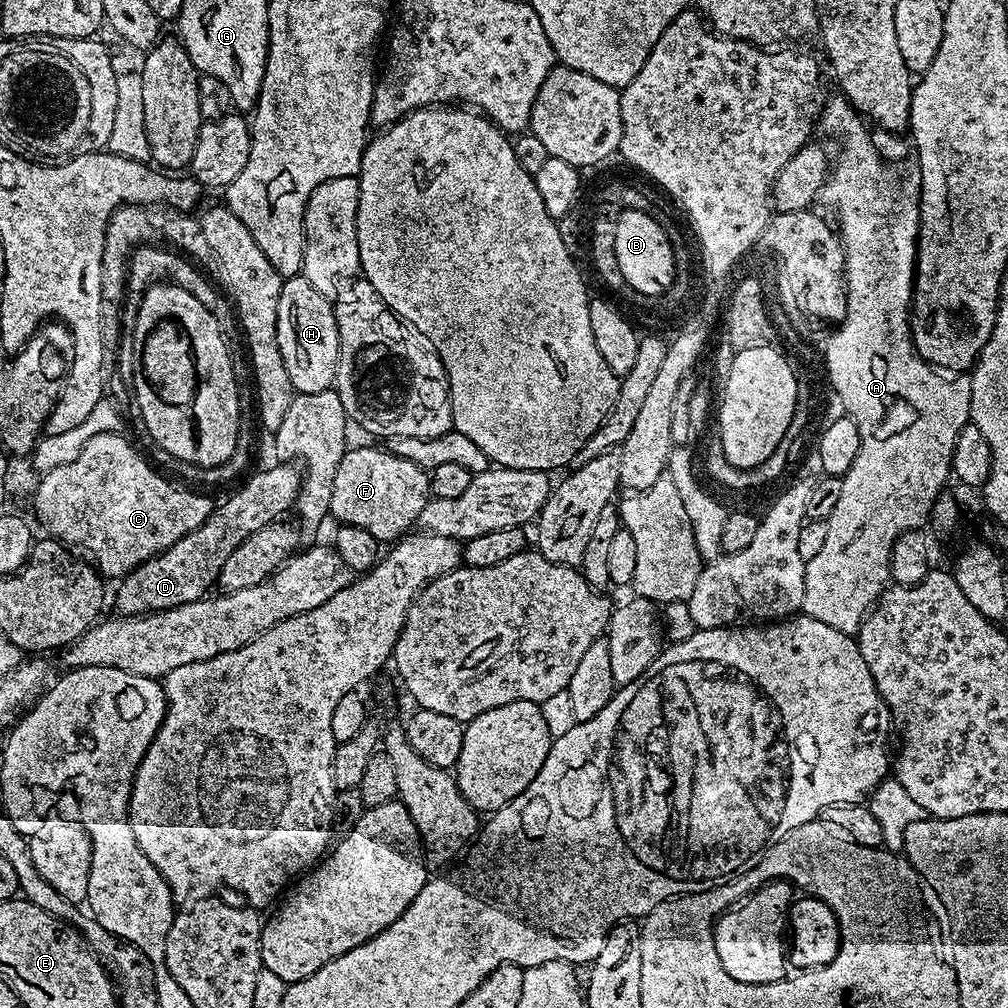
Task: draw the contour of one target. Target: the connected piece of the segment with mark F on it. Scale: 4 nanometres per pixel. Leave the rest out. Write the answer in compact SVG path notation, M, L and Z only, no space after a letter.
M353 451L342 462L338 478L334 478L332 524L345 533L361 532L382 546L401 544L415 532L430 501L430 484L421 473L406 464L379 454L367 456Z

